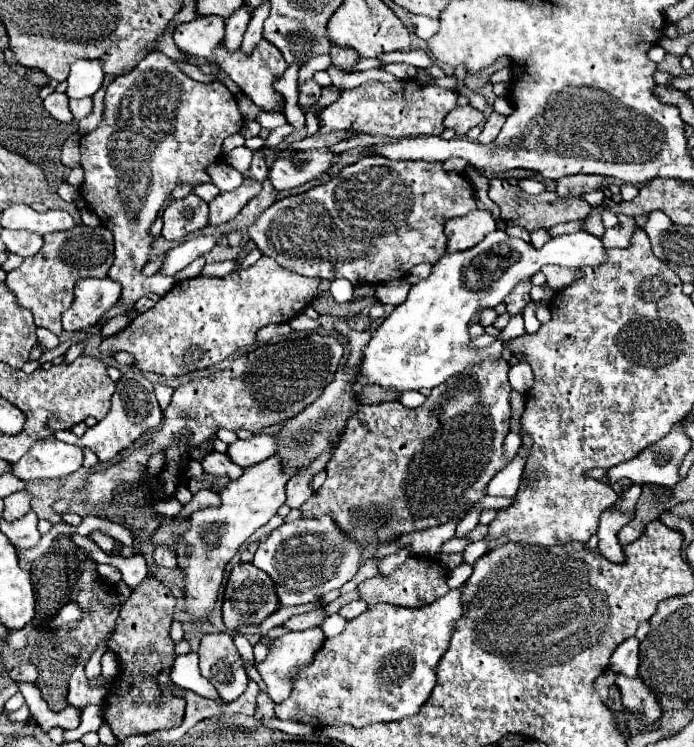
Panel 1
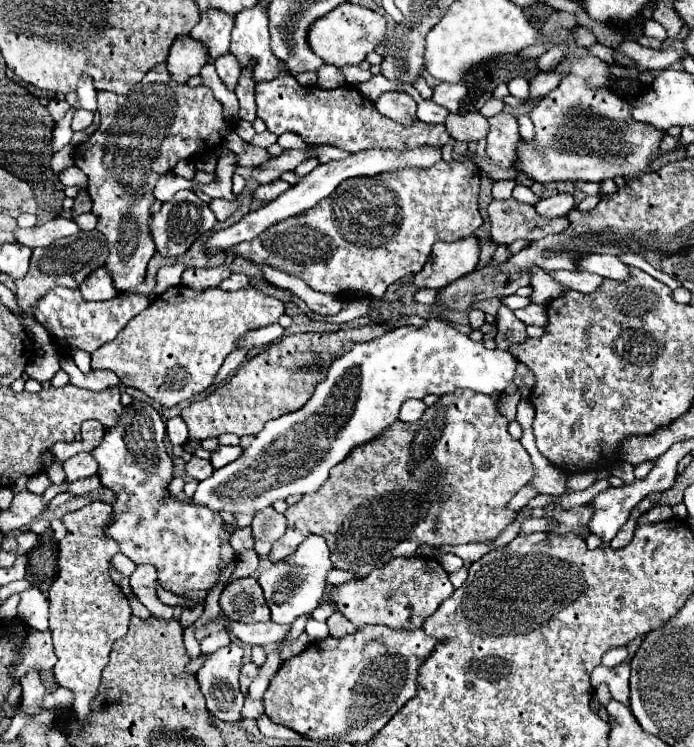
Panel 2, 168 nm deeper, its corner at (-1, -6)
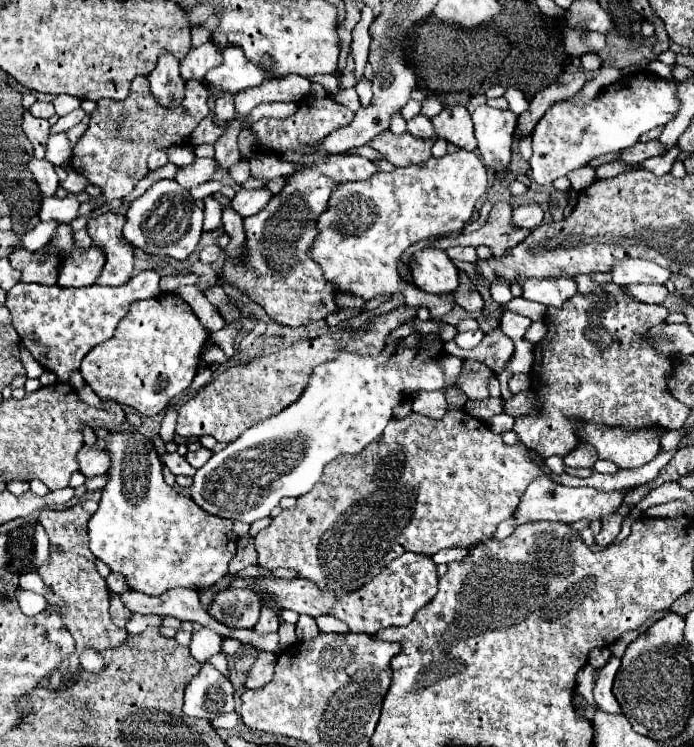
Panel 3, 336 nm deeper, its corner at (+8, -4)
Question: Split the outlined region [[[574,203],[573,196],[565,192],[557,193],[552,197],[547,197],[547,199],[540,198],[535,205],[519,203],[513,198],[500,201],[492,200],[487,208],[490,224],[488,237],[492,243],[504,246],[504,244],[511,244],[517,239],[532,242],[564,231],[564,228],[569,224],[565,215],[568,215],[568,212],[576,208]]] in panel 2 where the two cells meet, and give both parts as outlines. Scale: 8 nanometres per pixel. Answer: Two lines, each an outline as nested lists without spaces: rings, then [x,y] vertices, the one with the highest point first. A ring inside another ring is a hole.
[[[560,192],[556,195],[552,195],[552,197],[547,197],[547,199],[540,198],[534,205],[534,209],[536,209],[536,214],[538,214],[540,218],[552,219],[568,215],[568,212],[576,208],[574,203],[575,200],[572,195]]]
[[[516,199],[492,200],[487,208],[489,218],[488,237],[492,243],[504,246],[517,239],[535,241],[553,235],[568,226],[564,217],[540,218],[534,205],[519,203]]]

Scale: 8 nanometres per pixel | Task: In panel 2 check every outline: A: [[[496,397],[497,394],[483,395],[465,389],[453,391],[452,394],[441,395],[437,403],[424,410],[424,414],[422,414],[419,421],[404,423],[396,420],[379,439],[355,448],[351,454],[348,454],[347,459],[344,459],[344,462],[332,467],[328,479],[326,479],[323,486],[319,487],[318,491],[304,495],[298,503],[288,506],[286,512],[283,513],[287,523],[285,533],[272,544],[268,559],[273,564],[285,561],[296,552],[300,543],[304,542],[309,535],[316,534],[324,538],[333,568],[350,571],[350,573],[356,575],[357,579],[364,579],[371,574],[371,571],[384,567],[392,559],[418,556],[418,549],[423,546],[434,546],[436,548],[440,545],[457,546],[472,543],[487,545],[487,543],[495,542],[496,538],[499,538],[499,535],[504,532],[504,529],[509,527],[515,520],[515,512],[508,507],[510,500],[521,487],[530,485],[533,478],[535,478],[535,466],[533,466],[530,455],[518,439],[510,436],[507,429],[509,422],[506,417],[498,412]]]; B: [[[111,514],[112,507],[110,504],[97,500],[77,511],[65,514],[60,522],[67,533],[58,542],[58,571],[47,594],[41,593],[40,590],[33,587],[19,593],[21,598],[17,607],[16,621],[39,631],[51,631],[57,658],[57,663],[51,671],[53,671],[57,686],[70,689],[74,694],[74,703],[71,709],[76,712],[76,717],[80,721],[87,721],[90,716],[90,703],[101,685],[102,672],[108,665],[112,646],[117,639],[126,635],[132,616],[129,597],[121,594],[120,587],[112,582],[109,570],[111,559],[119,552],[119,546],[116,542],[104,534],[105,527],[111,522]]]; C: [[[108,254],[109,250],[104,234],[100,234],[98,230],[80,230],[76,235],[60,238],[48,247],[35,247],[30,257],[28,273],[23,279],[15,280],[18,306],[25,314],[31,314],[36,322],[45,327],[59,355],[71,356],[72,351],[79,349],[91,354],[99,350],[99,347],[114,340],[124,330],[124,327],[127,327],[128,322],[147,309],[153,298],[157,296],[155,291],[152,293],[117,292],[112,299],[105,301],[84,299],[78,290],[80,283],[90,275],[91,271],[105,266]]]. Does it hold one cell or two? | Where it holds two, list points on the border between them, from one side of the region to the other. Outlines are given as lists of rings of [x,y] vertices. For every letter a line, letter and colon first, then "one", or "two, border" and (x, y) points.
A: one
B: two, border (47, 594), (48, 612), (49, 629)
C: two, border (77, 288), (60, 285), (51, 287), (32, 304), (32, 314)

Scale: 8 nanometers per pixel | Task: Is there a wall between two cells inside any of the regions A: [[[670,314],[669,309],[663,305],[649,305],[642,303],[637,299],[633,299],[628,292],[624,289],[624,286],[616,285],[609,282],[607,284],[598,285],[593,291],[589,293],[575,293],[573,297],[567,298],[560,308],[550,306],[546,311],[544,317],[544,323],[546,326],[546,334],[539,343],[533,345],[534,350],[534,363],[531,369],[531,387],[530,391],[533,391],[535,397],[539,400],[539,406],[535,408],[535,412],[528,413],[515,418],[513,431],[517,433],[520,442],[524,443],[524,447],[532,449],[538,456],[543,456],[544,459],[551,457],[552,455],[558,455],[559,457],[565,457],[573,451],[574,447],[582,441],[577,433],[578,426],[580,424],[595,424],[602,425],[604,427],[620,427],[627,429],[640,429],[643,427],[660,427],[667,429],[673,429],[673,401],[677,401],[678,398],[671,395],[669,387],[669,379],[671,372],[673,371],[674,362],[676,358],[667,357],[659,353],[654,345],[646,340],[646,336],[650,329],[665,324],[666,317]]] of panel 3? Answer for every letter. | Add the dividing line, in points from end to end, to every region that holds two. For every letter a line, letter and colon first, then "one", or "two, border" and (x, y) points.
A: one

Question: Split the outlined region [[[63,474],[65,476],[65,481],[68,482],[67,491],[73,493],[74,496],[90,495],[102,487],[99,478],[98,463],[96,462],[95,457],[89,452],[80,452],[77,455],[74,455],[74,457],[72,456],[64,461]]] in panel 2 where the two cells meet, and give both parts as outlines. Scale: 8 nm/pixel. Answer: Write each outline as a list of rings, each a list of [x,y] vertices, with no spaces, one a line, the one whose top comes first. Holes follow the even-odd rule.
[[[80,452],[68,458],[63,464],[63,474],[66,482],[99,476],[99,466],[91,453]]]
[[[94,475],[92,477],[87,477],[86,479],[69,482],[67,485],[67,491],[73,493],[74,496],[83,496],[95,493],[96,490],[101,487],[102,486],[99,476]]]

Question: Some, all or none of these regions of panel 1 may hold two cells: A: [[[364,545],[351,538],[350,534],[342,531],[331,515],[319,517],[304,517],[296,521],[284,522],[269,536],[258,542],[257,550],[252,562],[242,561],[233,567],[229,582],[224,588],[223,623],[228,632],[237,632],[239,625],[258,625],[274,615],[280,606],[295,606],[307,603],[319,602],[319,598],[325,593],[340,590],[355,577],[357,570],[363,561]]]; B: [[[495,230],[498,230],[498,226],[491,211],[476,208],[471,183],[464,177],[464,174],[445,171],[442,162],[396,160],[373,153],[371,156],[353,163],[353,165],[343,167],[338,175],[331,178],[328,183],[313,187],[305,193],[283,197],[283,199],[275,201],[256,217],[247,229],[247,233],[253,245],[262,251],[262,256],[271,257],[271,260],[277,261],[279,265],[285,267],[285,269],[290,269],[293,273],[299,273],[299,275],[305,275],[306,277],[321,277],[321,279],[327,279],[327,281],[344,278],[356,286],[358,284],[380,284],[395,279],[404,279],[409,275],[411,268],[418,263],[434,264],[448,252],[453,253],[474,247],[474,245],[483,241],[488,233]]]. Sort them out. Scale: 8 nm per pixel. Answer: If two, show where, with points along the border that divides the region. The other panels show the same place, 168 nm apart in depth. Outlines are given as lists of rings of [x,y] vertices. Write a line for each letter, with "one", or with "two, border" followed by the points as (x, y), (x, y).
A: two, border (252, 561), (270, 576), (280, 605)
B: two, border (475, 208), (461, 216), (449, 218), (443, 224), (448, 251)

